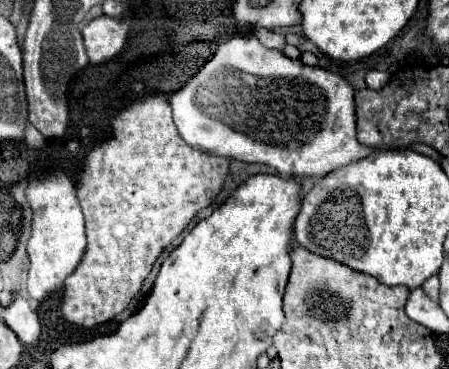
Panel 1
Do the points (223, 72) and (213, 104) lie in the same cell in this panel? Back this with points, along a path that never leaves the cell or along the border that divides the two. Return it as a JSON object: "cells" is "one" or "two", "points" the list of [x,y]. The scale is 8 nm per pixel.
{"cells":"one","points":[[220,89]]}

